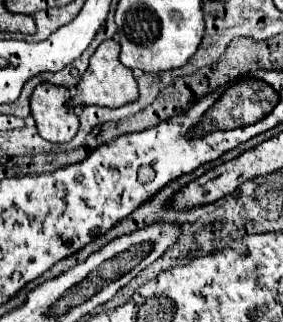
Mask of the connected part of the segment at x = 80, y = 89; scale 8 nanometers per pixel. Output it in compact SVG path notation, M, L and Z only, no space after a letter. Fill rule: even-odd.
M115 39L103 41L97 51L91 55L91 63L87 67L87 73L81 77L81 81L75 87L75 99L73 105L103 105L103 107L121 107L125 103L131 103L137 99L137 81L133 77L133 71L127 69L119 61L119 43Z

